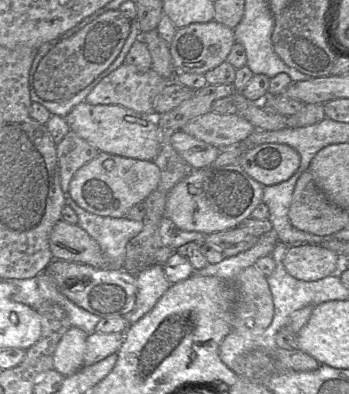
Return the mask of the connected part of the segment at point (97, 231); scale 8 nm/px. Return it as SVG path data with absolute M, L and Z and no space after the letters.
M65 192L64 196L67 205L78 216L77 225L84 229L111 259L111 268L123 269L126 246L142 231L143 221L95 215L77 205L69 192Z

